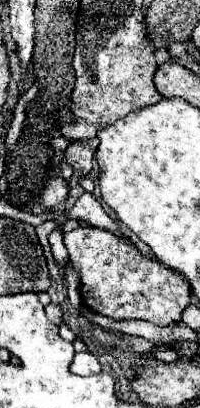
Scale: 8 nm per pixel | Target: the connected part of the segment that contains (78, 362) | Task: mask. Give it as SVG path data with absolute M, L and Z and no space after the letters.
M79 351L79 353L75 353L69 369L75 375L91 375L91 373L99 373L101 371L101 365L99 365L97 357L93 357L91 353Z

